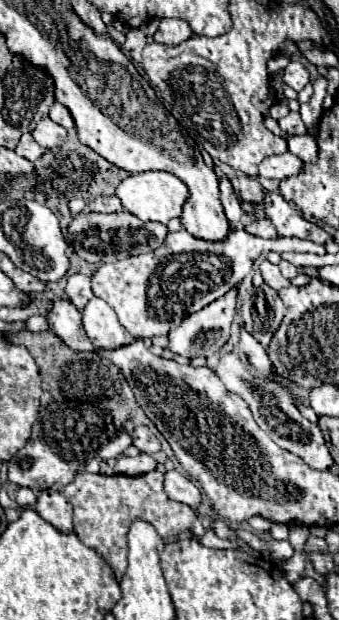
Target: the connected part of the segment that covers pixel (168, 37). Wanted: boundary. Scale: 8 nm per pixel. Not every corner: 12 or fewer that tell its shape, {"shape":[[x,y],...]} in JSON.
{"shape":[[163,18],[153,40],[179,44],[191,36],[189,22],[181,18]]}

